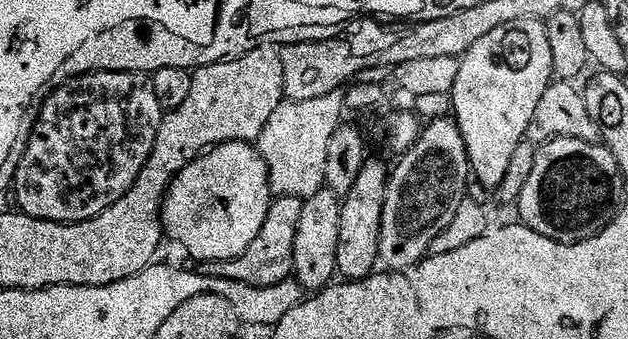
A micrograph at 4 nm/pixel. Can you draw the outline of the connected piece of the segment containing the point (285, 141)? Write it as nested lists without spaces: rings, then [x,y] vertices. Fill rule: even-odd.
[[[302,105],[283,107],[266,125],[260,138],[261,161],[269,173],[271,190],[279,198],[314,197],[323,192],[326,183],[326,164],[330,158],[330,145],[338,134],[340,122],[334,109],[321,109],[314,105],[305,109]]]

